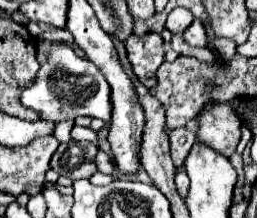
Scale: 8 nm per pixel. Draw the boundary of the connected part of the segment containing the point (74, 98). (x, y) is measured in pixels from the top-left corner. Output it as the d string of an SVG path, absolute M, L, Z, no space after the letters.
M60 47L60 49L52 49L52 53L48 53L48 63L40 67L40 73L36 77L36 83L28 89L24 89L24 93L20 95L20 101L30 107L36 109L42 119L46 121L68 121L68 119L76 119L80 115L88 115L88 117L96 117L102 119L106 123L110 123L112 119L112 97L110 97L112 89L108 85L108 81L104 79L102 71L92 65L92 61L88 59L80 59L72 47Z

